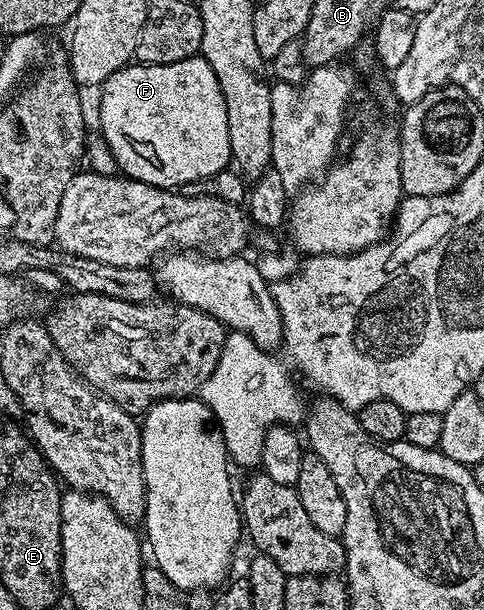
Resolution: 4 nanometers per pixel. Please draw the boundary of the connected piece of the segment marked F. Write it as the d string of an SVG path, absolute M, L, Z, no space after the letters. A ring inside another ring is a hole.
M194 57L192 59L184 59L183 61L175 61L174 63L164 63L163 65L155 65L154 63L144 64L140 61L134 62L128 67L121 67L115 73L111 73L111 77L100 88L99 94L101 94L100 134L105 136L107 145L111 145L111 153L115 153L115 161L118 168L128 178L135 179L140 183L146 183L152 187L185 189L188 183L197 183L200 179L205 179L205 181L212 180L213 176L218 175L220 171L226 170L230 166L233 150L231 149L227 105L223 97L223 89L215 77L215 69L211 69L211 65L204 57Z

